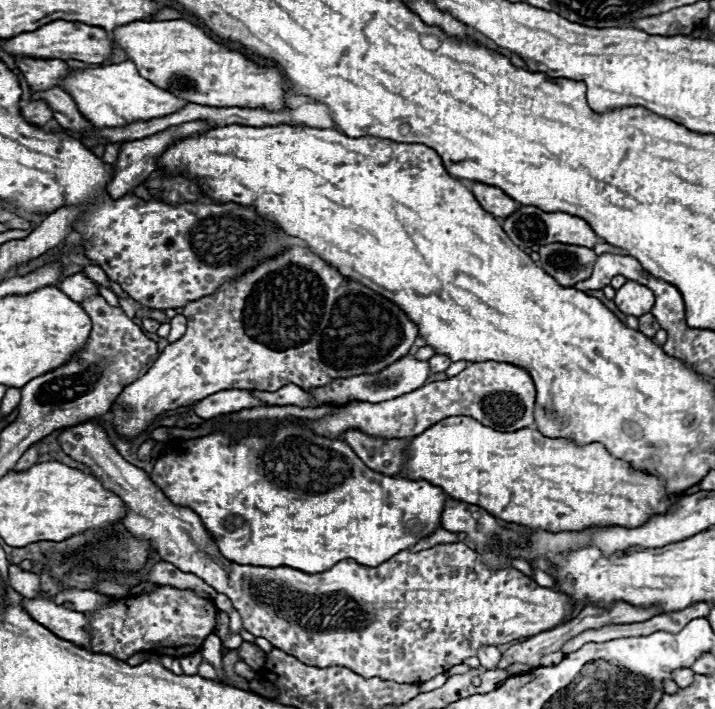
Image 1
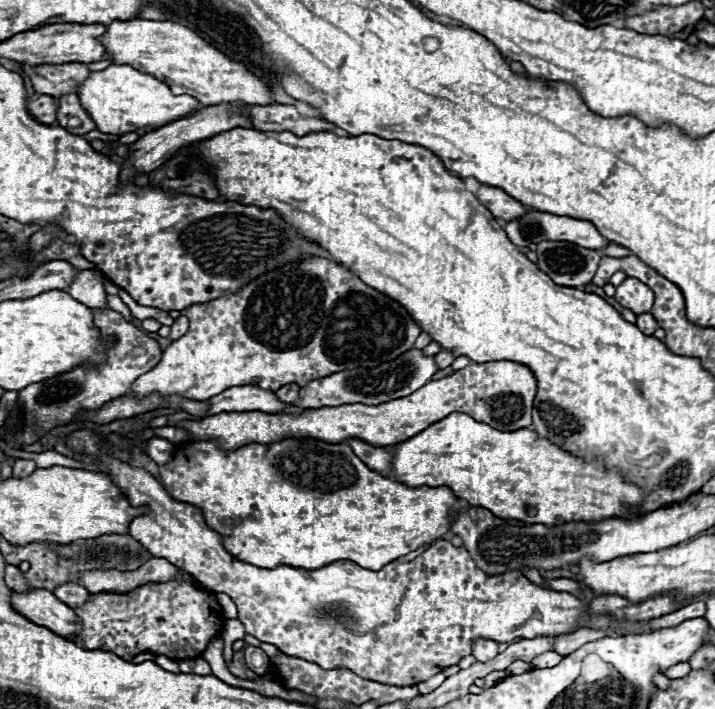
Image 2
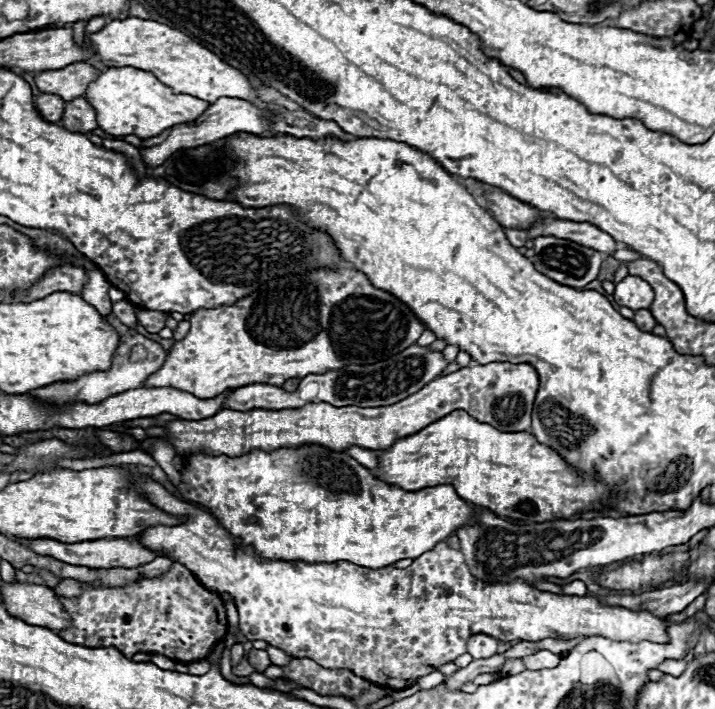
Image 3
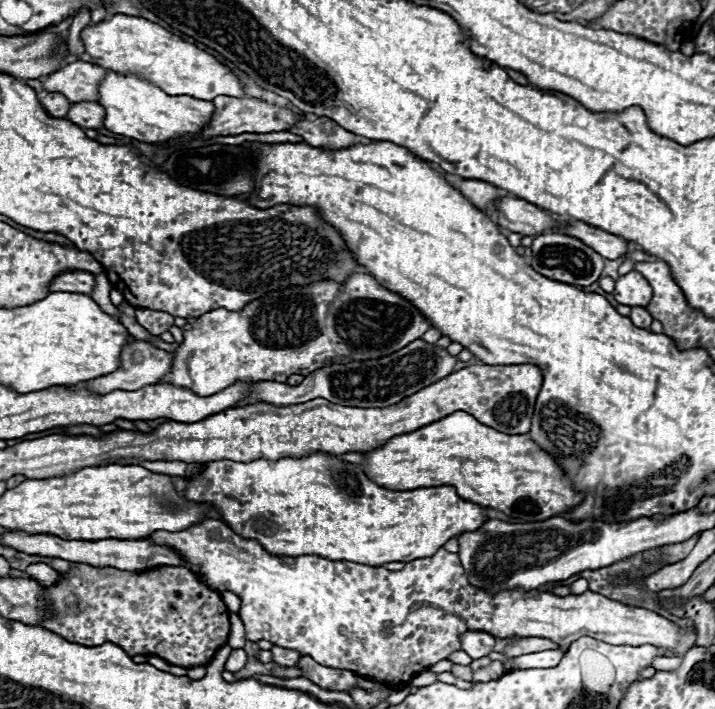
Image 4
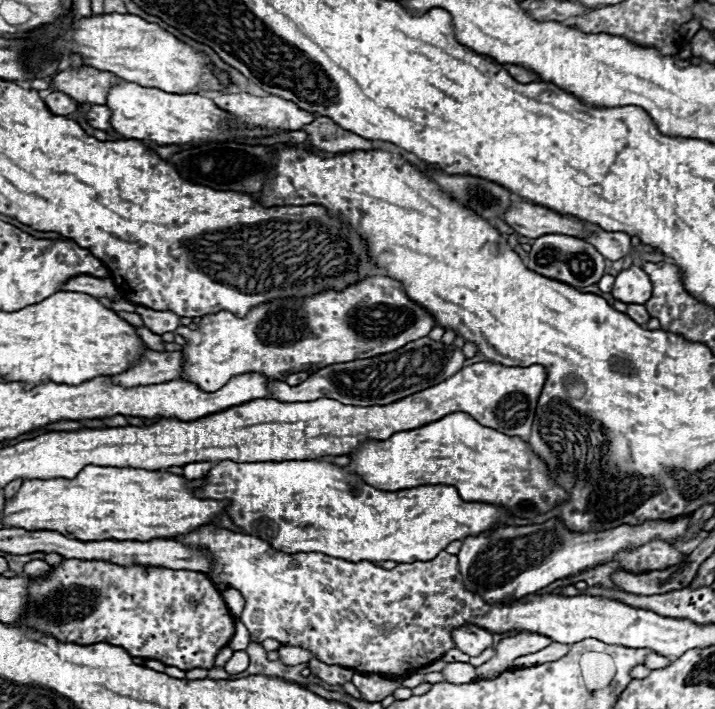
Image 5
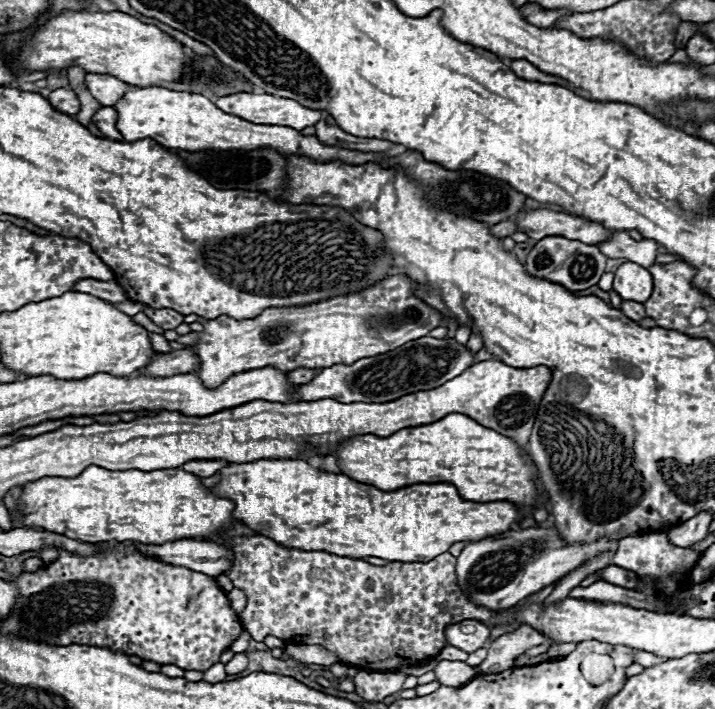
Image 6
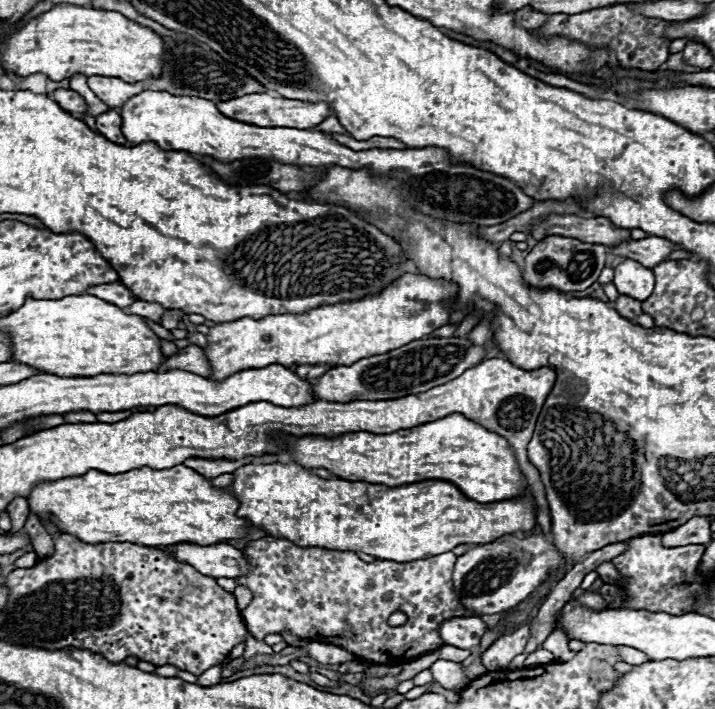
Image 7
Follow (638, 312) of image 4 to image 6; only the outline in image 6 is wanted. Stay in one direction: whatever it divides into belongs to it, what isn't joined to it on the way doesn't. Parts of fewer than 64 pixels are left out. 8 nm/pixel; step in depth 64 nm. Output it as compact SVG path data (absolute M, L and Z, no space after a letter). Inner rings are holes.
M624 300L624 302L622 302L622 312L624 312L628 318L632 318L634 322L640 322L642 318L646 318L644 304L640 304L640 302L628 302L628 300Z

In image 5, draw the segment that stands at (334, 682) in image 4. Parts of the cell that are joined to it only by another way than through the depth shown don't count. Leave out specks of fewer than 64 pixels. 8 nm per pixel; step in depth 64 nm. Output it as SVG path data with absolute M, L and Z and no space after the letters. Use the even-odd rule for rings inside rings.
M310 660L308 668L310 668L310 674L314 674L322 684L330 684L330 686L344 686L354 676L354 670L350 670L350 668L328 666L318 660Z

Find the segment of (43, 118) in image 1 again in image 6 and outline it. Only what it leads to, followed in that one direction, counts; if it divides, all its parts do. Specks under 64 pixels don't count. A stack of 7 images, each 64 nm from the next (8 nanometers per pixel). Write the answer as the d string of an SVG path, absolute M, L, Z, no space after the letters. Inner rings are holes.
M58 88L58 90L50 92L48 100L62 114L78 114L78 110L80 110L80 102L78 102L76 94L68 88Z

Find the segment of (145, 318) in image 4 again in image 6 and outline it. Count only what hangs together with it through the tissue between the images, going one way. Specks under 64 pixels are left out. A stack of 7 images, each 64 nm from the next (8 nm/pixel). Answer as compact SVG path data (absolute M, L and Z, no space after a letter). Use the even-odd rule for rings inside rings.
M144 308L144 314L162 330L174 330L176 326L180 326L184 322L184 316L170 310L170 308L160 308L160 310L152 310L152 308Z

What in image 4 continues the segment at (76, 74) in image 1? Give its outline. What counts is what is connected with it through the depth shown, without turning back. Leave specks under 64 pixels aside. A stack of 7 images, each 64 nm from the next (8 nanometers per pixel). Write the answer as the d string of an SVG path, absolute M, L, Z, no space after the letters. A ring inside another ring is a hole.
M112 70L106 72L104 80L98 86L98 104L106 112L104 116L106 130L148 144L164 142L184 132L188 134L198 132L204 128L204 124L208 124L214 112L214 104L208 100L198 100L192 96L170 96L162 88L140 76L118 74Z

